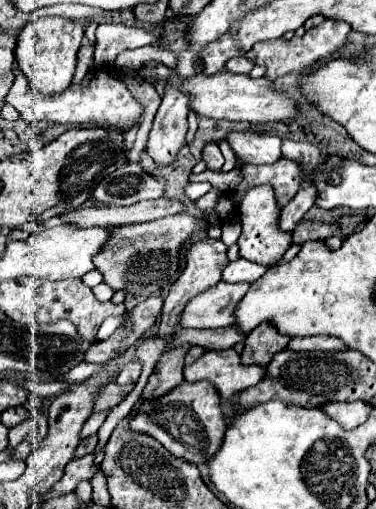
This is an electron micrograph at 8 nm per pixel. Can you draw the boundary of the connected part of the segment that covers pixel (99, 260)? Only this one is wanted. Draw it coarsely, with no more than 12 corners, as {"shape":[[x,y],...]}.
{"shape":[[206,216],[112,232],[94,262],[112,290],[148,298],[178,278]]}

